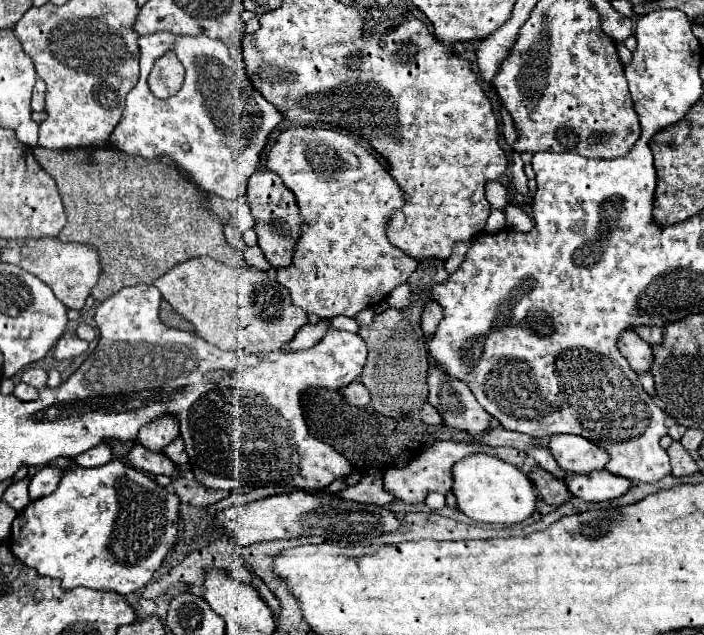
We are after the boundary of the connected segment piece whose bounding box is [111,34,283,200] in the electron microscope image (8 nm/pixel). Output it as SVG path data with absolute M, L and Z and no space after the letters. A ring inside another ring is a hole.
M153 34L153 36L141 36L139 38L139 64L141 64L141 76L137 86L127 94L125 100L125 110L123 116L117 124L117 128L111 134L111 144L117 146L119 150L127 154L139 154L143 158L159 158L159 156L169 156L171 160L177 162L181 170L189 174L189 178L199 184L201 188L219 194L223 198L237 198L247 192L247 180L251 174L257 172L259 168L259 156L261 150L267 144L269 134L283 122L283 114L269 104L247 80L245 68L241 60L233 60L229 56L227 46L221 40L205 38L205 36L171 36L171 34ZM173 50L181 64L185 66L185 82L181 90L167 98L159 100L151 94L147 86L147 76L155 64L155 60L167 52Z

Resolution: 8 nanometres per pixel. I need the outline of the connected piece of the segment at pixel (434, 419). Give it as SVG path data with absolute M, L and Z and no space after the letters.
M425 404L425 406L421 408L419 418L421 418L425 424L431 424L431 426L441 424L441 416L439 416L439 414L437 414L437 410L435 410L433 406L429 406L429 404Z

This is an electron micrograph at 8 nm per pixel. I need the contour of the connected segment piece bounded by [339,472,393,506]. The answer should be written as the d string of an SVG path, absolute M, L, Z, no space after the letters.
M379 472L365 474L359 484L347 486L345 490L339 492L339 496L343 500L353 500L353 502L361 502L361 504L377 504L377 506L385 506L393 500L393 496L389 496L389 492L385 492L383 476Z

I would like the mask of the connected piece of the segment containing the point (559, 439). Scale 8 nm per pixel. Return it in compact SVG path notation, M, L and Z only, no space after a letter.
M573 434L551 436L549 450L567 472L587 474L593 470L603 470L609 462L609 454L583 436Z

